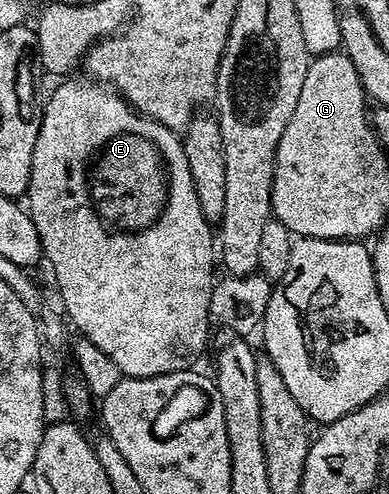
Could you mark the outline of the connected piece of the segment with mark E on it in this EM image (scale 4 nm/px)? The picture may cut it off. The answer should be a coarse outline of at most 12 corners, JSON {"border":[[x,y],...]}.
{"border":[[66,77],[28,192],[64,315],[131,379],[206,347],[179,132]]}

